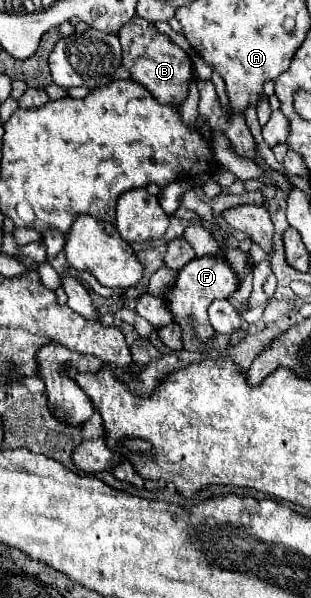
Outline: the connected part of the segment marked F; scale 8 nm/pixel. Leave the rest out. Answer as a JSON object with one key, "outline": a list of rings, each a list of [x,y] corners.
{"outline":[[[195,257],[191,263],[187,263],[179,273],[175,283],[171,285],[171,289],[163,295],[167,309],[175,315],[175,317],[191,317],[193,319],[193,331],[197,341],[207,343],[215,329],[211,327],[209,319],[207,319],[207,307],[217,299],[217,297],[229,297],[239,289],[239,279],[235,275],[235,271],[231,269],[229,261],[225,257]]]}

